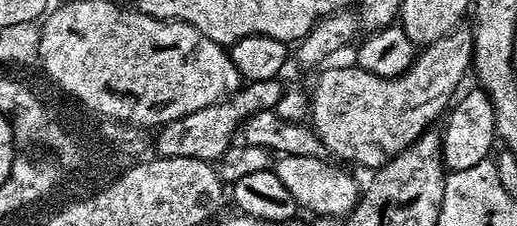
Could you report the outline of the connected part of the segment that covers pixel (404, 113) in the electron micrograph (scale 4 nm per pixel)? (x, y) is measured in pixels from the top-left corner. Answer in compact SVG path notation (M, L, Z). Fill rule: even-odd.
M461 23L446 35L442 35L442 39L434 39L434 43L423 46L415 54L407 73L403 73L401 77L379 77L359 67L325 68L323 70L325 73L317 79L316 86L310 89L310 125L319 137L323 148L328 153L329 151L337 153L346 161L357 161L358 164L365 165L368 171L375 171L390 159L394 159L394 155L401 153L423 133L429 132L430 127L435 126L432 124L435 123L436 116L440 112L443 114L453 98L457 96L456 88L459 87L460 80L467 73L469 76L473 68L473 30L469 26L467 29L466 26L467 24Z

